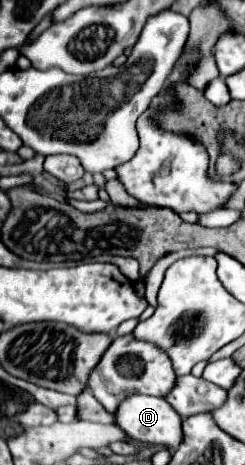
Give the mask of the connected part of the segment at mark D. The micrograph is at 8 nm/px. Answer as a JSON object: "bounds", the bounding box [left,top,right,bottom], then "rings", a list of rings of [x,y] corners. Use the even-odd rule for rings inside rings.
{"bounds":[117,395,183,449],"rings":[[[129,395],[117,409],[117,425],[133,439],[177,449],[183,439],[183,417],[171,415],[161,397]]]}

